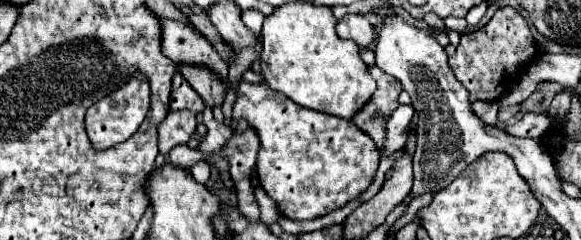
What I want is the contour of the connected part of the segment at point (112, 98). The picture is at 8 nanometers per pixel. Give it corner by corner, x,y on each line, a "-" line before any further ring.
134,71
134,75
130,75
122,87
118,87
118,91
106,95
86,111
88,137
96,149
108,149
116,143
122,143
138,131
146,111
150,111
150,83
146,83
146,77
140,71

